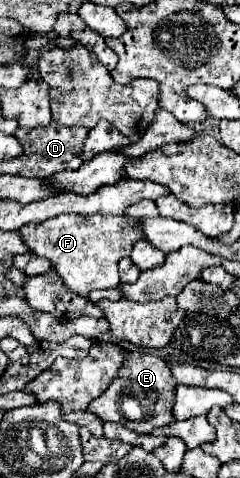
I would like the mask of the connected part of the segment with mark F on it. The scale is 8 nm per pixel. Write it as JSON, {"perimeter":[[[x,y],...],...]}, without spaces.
{"perimeter":[[[60,214],[48,218],[40,224],[28,224],[20,229],[23,240],[30,252],[44,256],[52,262],[58,276],[64,284],[78,296],[88,296],[96,288],[114,288],[120,284],[118,262],[124,256],[130,256],[134,242],[146,238],[138,226],[138,218],[132,216],[78,216],[78,214]]]}

